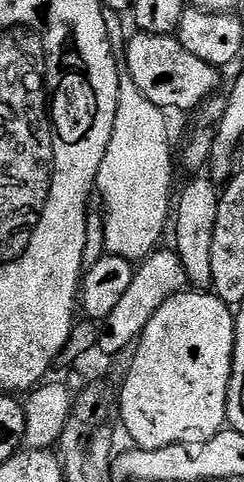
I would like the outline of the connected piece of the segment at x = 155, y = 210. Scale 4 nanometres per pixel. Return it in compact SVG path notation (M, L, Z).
M126 72L120 73L117 120L113 124L113 136L109 140L105 160L101 160L95 184L98 197L103 197L103 242L107 245L106 253L128 258L132 264L155 253L162 243L159 241L162 240L163 233L166 230L168 233L169 223L173 218L171 185L175 182L175 166L171 163L171 134L167 131L166 117L168 115L162 106L153 104L149 96L141 93Z

